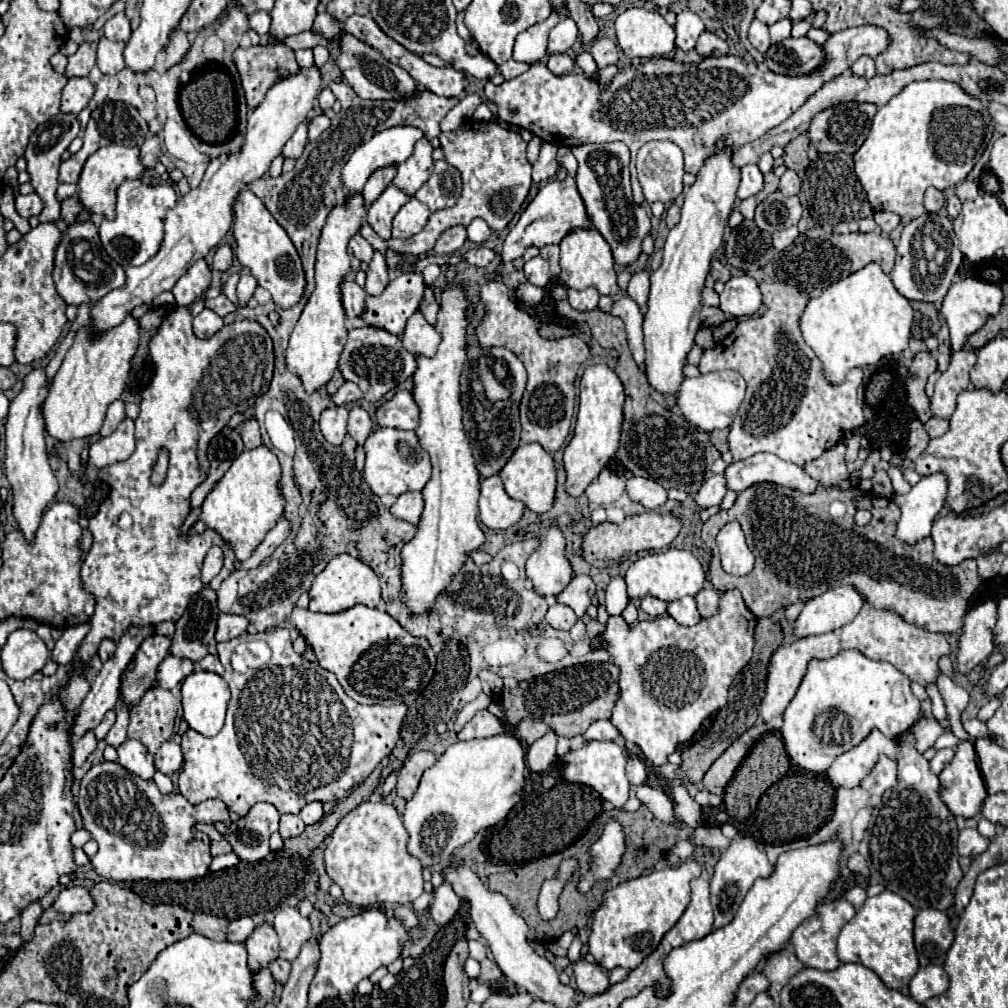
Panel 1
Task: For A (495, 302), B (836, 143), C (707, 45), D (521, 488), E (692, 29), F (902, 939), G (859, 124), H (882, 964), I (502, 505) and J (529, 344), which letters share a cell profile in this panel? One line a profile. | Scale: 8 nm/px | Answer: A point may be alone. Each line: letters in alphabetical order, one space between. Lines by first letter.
A J
B G
C
D
E
F H
I

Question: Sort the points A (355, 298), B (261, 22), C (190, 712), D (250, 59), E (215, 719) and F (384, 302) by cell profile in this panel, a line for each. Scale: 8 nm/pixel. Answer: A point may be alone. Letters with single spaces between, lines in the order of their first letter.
A
B
C E
D
F

